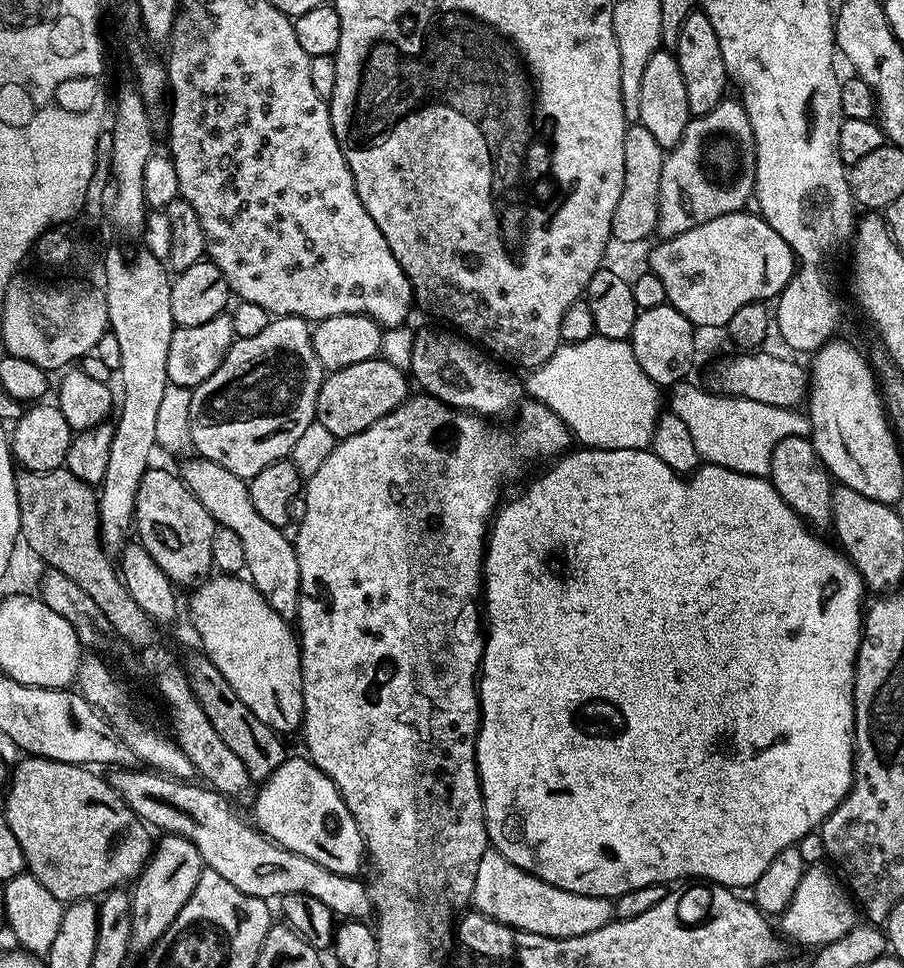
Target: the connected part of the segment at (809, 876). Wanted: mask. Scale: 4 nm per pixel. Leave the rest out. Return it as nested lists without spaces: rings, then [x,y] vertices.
[[[805,867],[802,882],[798,882],[794,898],[790,898],[790,906],[786,906],[786,910],[778,917],[779,931],[789,941],[792,939],[796,944],[809,944],[812,950],[821,948],[823,944],[838,942],[842,934],[846,934],[858,923],[858,905],[851,891],[831,867],[824,867]]]

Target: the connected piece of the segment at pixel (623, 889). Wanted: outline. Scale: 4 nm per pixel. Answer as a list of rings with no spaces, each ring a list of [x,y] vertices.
[[[580,446],[580,447],[577,447],[577,449],[578,449],[578,450],[577,450],[577,452],[575,452],[575,450],[569,450],[569,451],[567,451],[567,452],[565,452],[565,453],[564,453],[564,455],[563,455],[563,456],[561,456],[561,457],[559,457],[559,458],[556,458],[556,459],[553,459],[553,460],[552,460],[552,461],[551,461],[551,463],[549,463],[549,464],[548,464],[548,465],[547,465],[547,467],[548,467],[548,466],[549,466],[549,468],[548,468],[548,469],[546,469],[546,470],[545,470],[545,472],[544,472],[544,473],[542,473],[542,474],[541,474],[541,476],[540,476],[540,477],[538,477],[538,478],[537,478],[537,480],[532,480],[532,481],[530,481],[530,482],[529,482],[529,484],[528,484],[528,485],[526,485],[526,486],[525,486],[525,488],[524,488],[524,493],[522,493],[522,494],[521,494],[521,496],[516,496],[516,497],[514,497],[514,498],[513,498],[513,500],[512,500],[512,501],[510,501],[510,502],[509,502],[509,504],[507,504],[507,502],[504,502],[504,503],[501,503],[501,504],[500,504],[500,505],[499,505],[499,507],[497,507],[497,510],[496,510],[496,514],[495,514],[495,517],[494,517],[494,519],[493,519],[493,521],[492,521],[492,523],[491,523],[491,525],[490,525],[490,531],[489,531],[489,533],[488,533],[488,538],[487,538],[487,541],[486,541],[486,547],[485,547],[485,550],[484,550],[484,574],[483,574],[483,577],[482,577],[482,604],[483,604],[483,607],[484,607],[484,608],[485,608],[485,609],[486,609],[486,639],[485,639],[485,640],[484,640],[484,658],[483,658],[483,660],[481,660],[481,662],[480,662],[480,674],[479,674],[479,677],[478,677],[478,691],[479,691],[479,694],[480,694],[480,733],[478,733],[478,735],[476,735],[476,769],[477,769],[477,770],[478,770],[478,774],[479,774],[479,775],[480,775],[480,789],[481,789],[481,790],[482,790],[482,798],[483,798],[483,799],[484,799],[484,821],[485,821],[485,822],[486,822],[486,830],[487,830],[487,831],[488,831],[488,842],[489,842],[489,845],[491,845],[491,847],[492,847],[492,848],[493,848],[493,849],[495,849],[495,851],[498,851],[498,852],[500,852],[500,853],[501,853],[501,854],[503,854],[503,856],[504,856],[504,857],[506,857],[506,858],[507,858],[507,859],[508,859],[508,860],[509,860],[509,861],[510,861],[510,862],[514,862],[514,866],[518,866],[518,867],[519,867],[519,868],[521,868],[521,869],[522,869],[522,870],[526,870],[526,871],[527,871],[527,872],[528,872],[528,873],[530,873],[530,874],[531,874],[531,875],[532,875],[532,876],[537,876],[537,878],[538,878],[538,879],[539,879],[539,880],[544,880],[544,881],[546,881],[546,882],[547,882],[547,883],[548,883],[548,884],[552,884],[552,885],[554,885],[554,887],[556,887],[556,888],[561,888],[561,889],[562,889],[562,890],[566,890],[566,891],[567,891],[567,892],[573,892],[573,893],[574,893],[574,894],[586,894],[586,895],[587,895],[587,896],[607,896],[607,897],[609,897],[609,898],[617,898],[617,897],[616,897],[616,896],[624,896],[624,895],[626,895],[626,894],[627,894],[627,892],[636,892],[636,891],[638,891],[638,890],[639,890],[639,888],[648,888],[648,887],[650,887],[650,886],[651,886],[651,884],[668,884],[668,883],[670,883],[670,882],[671,882],[671,880],[680,880],[680,881],[676,881],[676,882],[688,882],[688,881],[691,881],[691,880],[692,880],[692,879],[693,879],[693,878],[695,878],[695,879],[696,879],[696,880],[697,880],[697,881],[700,881],[700,882],[711,882],[711,883],[714,883],[714,884],[722,884],[722,885],[724,885],[724,887],[725,887],[725,888],[731,888],[731,889],[733,889],[733,890],[748,890],[748,889],[751,889],[751,887],[752,887],[752,885],[754,885],[754,884],[756,884],[756,883],[757,883],[757,882],[758,882],[758,878],[762,878],[762,870],[766,870],[766,866],[770,866],[770,862],[774,862],[774,858],[778,858],[778,854],[782,854],[782,850],[786,850],[786,849],[787,849],[787,848],[790,848],[790,847],[793,847],[793,846],[796,846],[796,845],[797,845],[797,844],[798,844],[798,843],[799,843],[799,841],[800,841],[800,840],[801,840],[801,839],[802,839],[802,837],[803,837],[803,836],[804,836],[804,835],[808,835],[808,834],[810,834],[810,833],[811,833],[811,832],[815,832],[815,831],[817,831],[817,829],[819,829],[819,827],[820,827],[820,825],[821,825],[821,824],[823,824],[823,823],[824,823],[824,819],[826,819],[826,818],[827,818],[827,817],[828,817],[828,815],[829,815],[829,814],[831,814],[831,812],[832,812],[832,811],[834,811],[834,810],[835,810],[835,808],[836,808],[836,807],[837,807],[837,806],[838,806],[838,805],[840,805],[840,803],[842,803],[842,801],[843,801],[843,800],[844,800],[844,796],[845,796],[845,795],[846,795],[846,793],[848,793],[848,791],[849,791],[849,790],[850,790],[850,786],[851,786],[851,785],[852,785],[852,762],[853,762],[853,759],[854,759],[854,713],[853,713],[853,711],[852,711],[852,691],[853,691],[853,690],[854,690],[854,686],[855,686],[855,685],[856,685],[856,655],[857,655],[857,654],[858,654],[858,650],[859,650],[859,649],[860,649],[860,637],[861,637],[861,635],[862,635],[862,613],[863,613],[863,612],[864,612],[864,611],[865,611],[865,608],[866,608],[866,599],[865,599],[865,600],[864,600],[864,592],[865,592],[865,593],[866,593],[866,585],[865,585],[865,583],[864,583],[864,580],[863,580],[863,578],[862,578],[862,577],[861,577],[861,576],[860,576],[860,575],[859,575],[859,574],[858,574],[858,570],[857,570],[857,569],[856,569],[856,568],[855,568],[855,567],[854,567],[854,565],[853,565],[853,564],[852,564],[852,561],[851,561],[851,560],[849,560],[849,559],[848,559],[848,557],[847,557],[847,556],[845,556],[845,555],[844,555],[844,553],[843,553],[843,551],[840,551],[840,550],[837,550],[837,549],[836,549],[836,548],[835,548],[835,547],[833,547],[833,548],[834,548],[834,549],[832,549],[832,548],[831,548],[831,546],[830,546],[830,545],[828,545],[828,544],[827,544],[827,542],[826,542],[826,541],[824,541],[824,540],[823,540],[823,538],[822,538],[822,537],[820,537],[820,536],[823,536],[823,535],[820,535],[820,534],[817,534],[817,533],[816,533],[816,532],[815,532],[815,531],[813,531],[813,529],[812,529],[812,528],[811,528],[811,527],[809,527],[809,525],[808,525],[808,524],[807,524],[807,523],[806,523],[806,522],[805,522],[805,521],[804,521],[804,519],[802,519],[802,517],[801,517],[801,516],[800,516],[800,515],[798,515],[798,513],[797,513],[797,512],[795,512],[795,511],[794,511],[794,509],[793,509],[793,508],[791,508],[791,506],[789,506],[789,505],[788,505],[788,504],[787,504],[787,502],[786,502],[786,501],[785,501],[785,500],[784,500],[784,499],[782,499],[782,497],[781,497],[781,496],[780,496],[780,495],[779,495],[779,494],[778,494],[778,493],[777,493],[777,492],[776,492],[776,491],[775,491],[775,490],[774,490],[774,486],[773,486],[773,485],[772,485],[772,481],[771,481],[771,479],[768,479],[768,478],[765,478],[765,477],[763,477],[763,476],[747,476],[747,475],[746,475],[746,474],[742,474],[742,473],[741,473],[741,472],[735,472],[735,471],[734,471],[734,470],[730,470],[730,469],[729,469],[729,468],[723,468],[723,467],[722,467],[722,466],[718,466],[718,465],[717,465],[717,464],[710,464],[710,463],[705,463],[705,464],[704,464],[704,465],[703,465],[703,466],[700,466],[700,467],[698,467],[698,468],[696,468],[696,470],[695,470],[695,471],[694,471],[694,472],[692,472],[692,473],[691,473],[691,475],[689,475],[689,476],[688,476],[688,477],[687,477],[687,478],[685,478],[685,477],[684,477],[684,476],[683,476],[683,475],[680,475],[680,474],[679,474],[679,473],[677,473],[677,472],[675,472],[675,471],[674,471],[674,470],[672,470],[672,469],[671,469],[671,468],[670,468],[670,466],[666,466],[666,464],[665,464],[665,463],[664,463],[664,462],[662,462],[662,459],[660,459],[660,458],[658,458],[658,457],[656,457],[656,456],[655,456],[655,454],[654,454],[654,453],[653,453],[653,452],[652,452],[652,451],[651,451],[651,450],[645,450],[645,449],[643,449],[643,448],[634,448],[634,449],[598,449],[598,448],[591,448],[591,447],[585,447],[585,446]]]

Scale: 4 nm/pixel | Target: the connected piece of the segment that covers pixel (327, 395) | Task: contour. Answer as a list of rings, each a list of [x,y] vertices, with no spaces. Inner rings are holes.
[[[383,358],[357,362],[356,365],[346,366],[337,372],[328,372],[318,390],[317,404],[317,411],[323,414],[319,421],[325,432],[341,441],[374,426],[374,422],[378,422],[409,399],[407,379],[409,377],[405,369],[398,368]],[[324,412],[328,416],[324,416]]]

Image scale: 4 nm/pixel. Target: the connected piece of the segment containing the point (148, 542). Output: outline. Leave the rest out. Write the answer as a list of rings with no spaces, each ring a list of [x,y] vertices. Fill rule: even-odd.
[[[149,466],[138,482],[134,532],[150,556],[154,558],[154,562],[168,575],[173,585],[195,590],[213,575],[210,542],[214,542],[218,525],[214,517],[207,512],[206,507],[202,506],[199,498],[187,488],[175,471],[174,473],[167,472],[164,468],[156,467]]]

